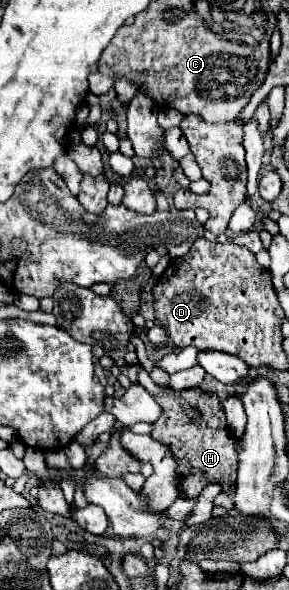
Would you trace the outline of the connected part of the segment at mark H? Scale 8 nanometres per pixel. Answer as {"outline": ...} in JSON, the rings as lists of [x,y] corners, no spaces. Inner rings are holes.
{"outline":[[[209,385],[191,387],[185,391],[171,391],[167,395],[155,395],[155,401],[161,405],[163,415],[153,423],[153,431],[149,433],[155,441],[163,443],[173,459],[177,461],[177,475],[179,475],[179,491],[181,497],[195,499],[207,483],[219,483],[221,493],[233,497],[235,495],[235,481],[237,481],[237,449],[235,449],[235,435],[227,429],[223,407]],[[183,405],[191,405],[199,411],[199,421],[189,419],[185,415]]]}

